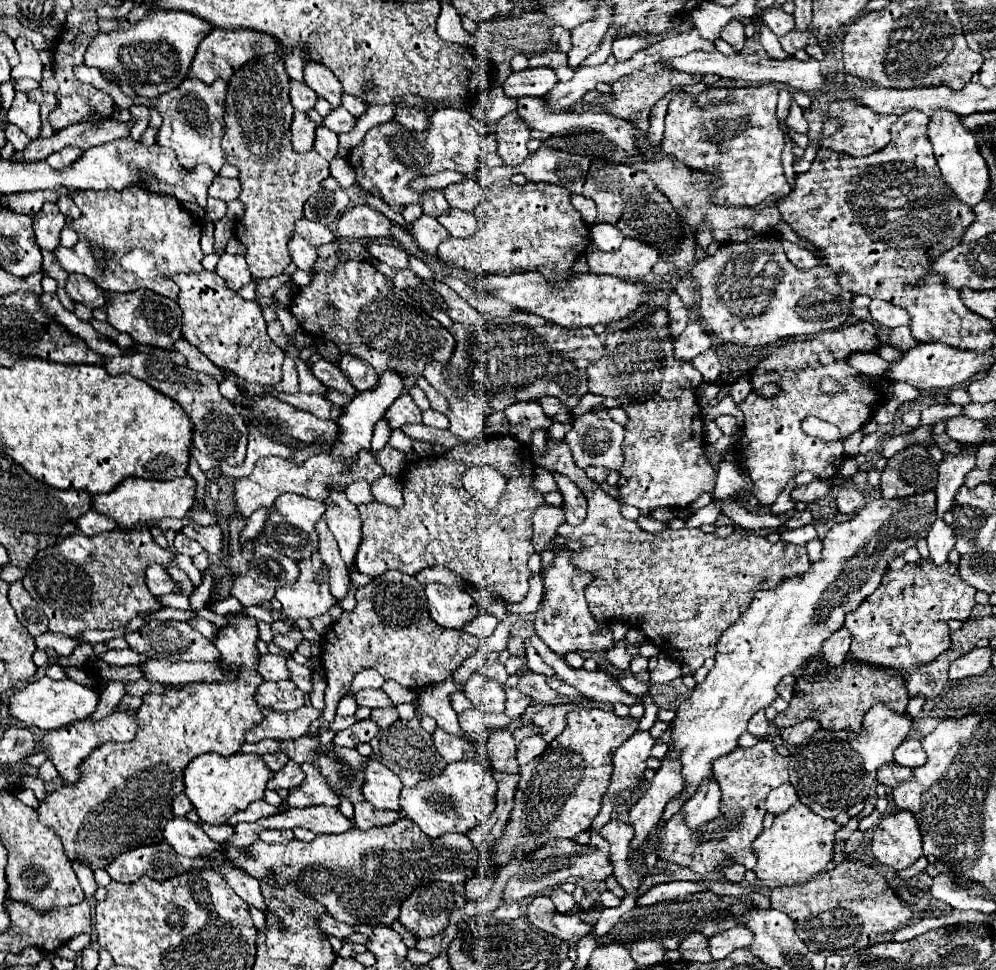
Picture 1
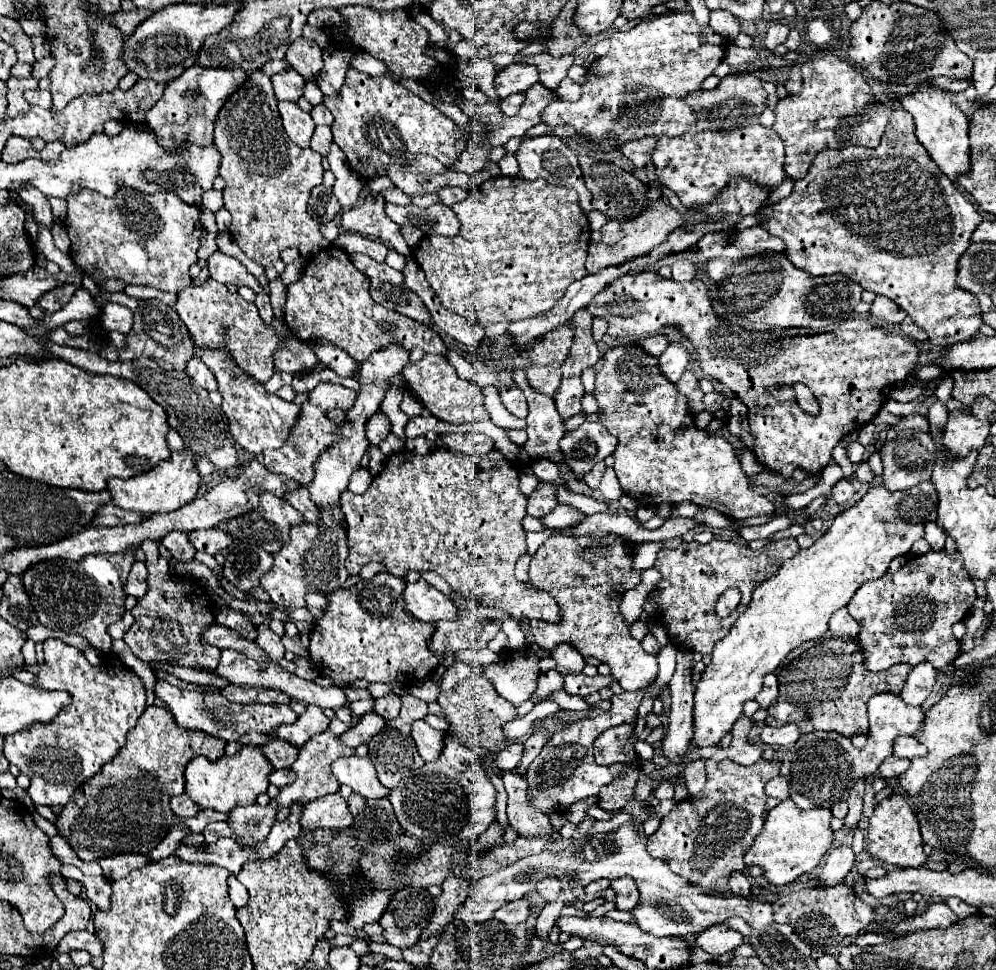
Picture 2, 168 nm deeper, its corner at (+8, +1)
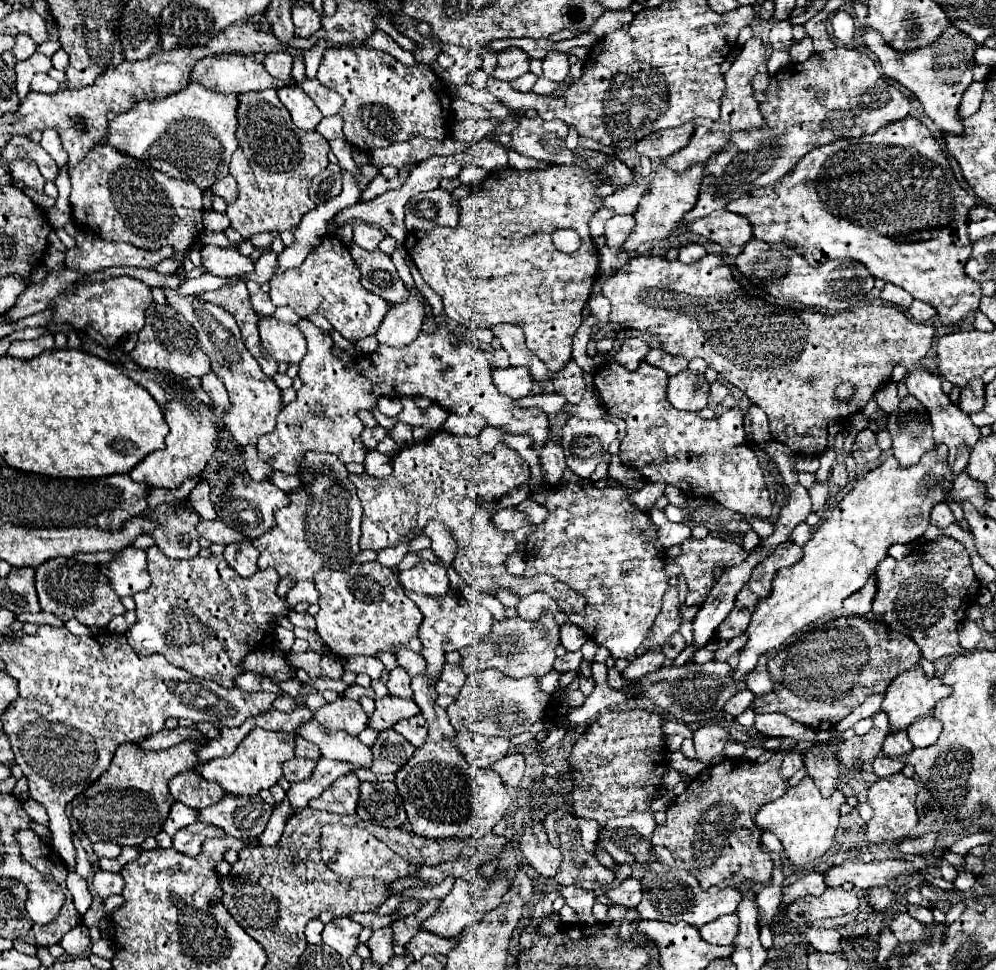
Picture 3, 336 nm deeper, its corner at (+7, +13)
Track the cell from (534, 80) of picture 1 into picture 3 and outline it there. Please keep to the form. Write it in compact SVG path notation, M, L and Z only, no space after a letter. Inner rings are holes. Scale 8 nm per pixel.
M508 47L498 53L498 65L494 69L494 77L500 81L514 81L528 69L530 69L530 57L518 47Z

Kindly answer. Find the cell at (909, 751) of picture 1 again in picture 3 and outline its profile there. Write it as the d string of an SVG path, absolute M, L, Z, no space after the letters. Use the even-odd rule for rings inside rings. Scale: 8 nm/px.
M924 717L920 721L914 721L906 731L914 747L930 747L938 739L942 723L938 723L934 717Z

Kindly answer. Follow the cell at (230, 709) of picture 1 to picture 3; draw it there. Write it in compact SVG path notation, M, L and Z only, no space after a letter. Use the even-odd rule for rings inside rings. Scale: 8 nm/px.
M134 741L118 745L112 763L84 793L72 799L72 815L90 843L110 841L118 845L140 845L146 837L156 837L168 819L174 799L170 799L168 781L198 765L200 743L182 741L166 751L142 749Z

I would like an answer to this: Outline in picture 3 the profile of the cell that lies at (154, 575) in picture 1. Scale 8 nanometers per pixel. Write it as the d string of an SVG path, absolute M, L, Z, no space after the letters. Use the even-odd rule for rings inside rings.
M126 547L126 551L118 551L114 559L106 565L100 565L102 573L108 575L112 589L116 591L118 597L132 597L138 591L146 591L150 587L150 575L146 571L146 551L136 549L136 547Z

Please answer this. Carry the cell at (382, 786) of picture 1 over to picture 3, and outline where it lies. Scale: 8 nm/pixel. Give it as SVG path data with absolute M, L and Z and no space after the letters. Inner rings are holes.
M316 719L308 721L298 731L304 739L316 743L326 759L352 763L356 767L368 769L372 765L372 749L362 745L358 737L340 733L340 731L326 731Z

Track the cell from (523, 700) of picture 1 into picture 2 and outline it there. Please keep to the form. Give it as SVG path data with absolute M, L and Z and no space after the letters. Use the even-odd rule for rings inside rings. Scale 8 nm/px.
M527 645L523 649L501 651L493 663L479 665L479 671L483 677L493 681L503 699L521 705L537 689L537 679L541 675L539 661L541 657Z

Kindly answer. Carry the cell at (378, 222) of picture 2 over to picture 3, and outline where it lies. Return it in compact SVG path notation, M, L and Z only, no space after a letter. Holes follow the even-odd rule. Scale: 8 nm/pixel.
M400 171L398 177L394 177L394 179L386 179L386 177L378 175L378 177L376 177L372 183L368 183L368 187L362 191L360 201L372 201L372 199L376 199L376 197L382 195L382 193L386 193L386 191L390 191L390 189L394 189L394 187L400 187L400 185L406 181L406 175L408 175L408 171Z

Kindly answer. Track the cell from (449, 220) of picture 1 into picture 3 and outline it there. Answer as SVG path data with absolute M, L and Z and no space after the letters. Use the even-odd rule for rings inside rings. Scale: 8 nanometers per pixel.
M444 189L418 193L406 203L404 223L406 223L408 231L432 229L432 227L438 227L438 225L456 227L456 223L458 223L458 203L452 201L450 193L444 191Z

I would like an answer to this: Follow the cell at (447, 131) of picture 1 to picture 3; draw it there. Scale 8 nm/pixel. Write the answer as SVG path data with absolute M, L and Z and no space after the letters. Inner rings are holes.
M330 47L318 69L318 81L342 95L344 137L358 151L374 151L414 135L444 141L450 135L450 91L430 67L408 67L376 49Z

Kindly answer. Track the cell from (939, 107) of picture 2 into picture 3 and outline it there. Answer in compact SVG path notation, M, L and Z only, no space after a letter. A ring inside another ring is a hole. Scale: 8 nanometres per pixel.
M950 25L940 35L938 43L934 43L932 47L924 47L922 51L914 51L908 55L898 55L894 49L890 49L884 43L884 39L876 31L866 31L864 45L876 55L884 73L890 79L908 87L920 99L926 117L936 125L936 129L940 133L952 133L952 135L964 133L964 125L962 125L962 117L958 115L958 107L960 107L964 91L972 83L974 51L978 47L978 45L974 45L974 41L970 41L970 37L962 35L956 27Z

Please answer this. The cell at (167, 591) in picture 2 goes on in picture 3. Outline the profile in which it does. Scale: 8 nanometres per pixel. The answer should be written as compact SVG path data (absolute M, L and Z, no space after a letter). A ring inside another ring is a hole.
M158 547L146 549L148 553L148 573L152 585L134 595L136 601L136 623L126 631L128 643L138 655L162 653L172 665L190 671L196 677L210 679L222 687L232 687L234 677L240 675L240 661L246 653L256 647L272 643L272 631L276 627L274 615L288 615L286 601L276 595L278 573L276 571L256 571L252 577L240 577L222 555L210 557L190 557L190 559L170 559L158 551Z

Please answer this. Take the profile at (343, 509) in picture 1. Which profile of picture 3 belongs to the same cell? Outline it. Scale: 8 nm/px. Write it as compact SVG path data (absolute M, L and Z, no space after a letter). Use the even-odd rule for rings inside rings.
M410 295L408 301L392 305L392 309L382 319L382 325L376 331L376 339L380 345L386 347L406 347L412 343L422 329L424 321L424 309L422 303Z

